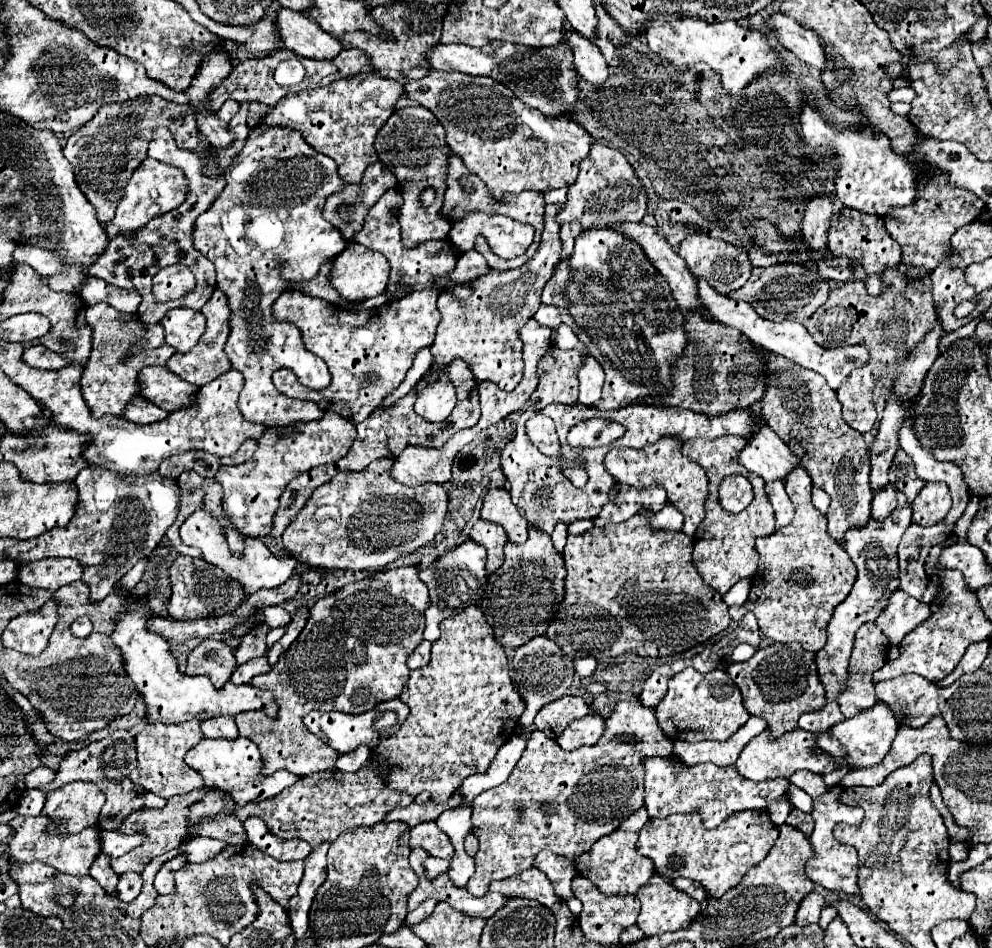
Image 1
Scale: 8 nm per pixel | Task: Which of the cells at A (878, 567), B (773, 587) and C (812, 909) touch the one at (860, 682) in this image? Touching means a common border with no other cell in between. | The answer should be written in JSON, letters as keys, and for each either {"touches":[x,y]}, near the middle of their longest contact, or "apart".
{"A":{"touches":[848,669]},"B":"apart","C":"apart"}

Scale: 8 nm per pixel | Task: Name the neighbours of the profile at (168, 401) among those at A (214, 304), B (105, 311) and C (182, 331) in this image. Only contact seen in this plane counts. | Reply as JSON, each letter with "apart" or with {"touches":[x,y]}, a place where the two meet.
{"A":{"touches":[180,377]},"B":{"touches":[139,372]},"C":"apart"}

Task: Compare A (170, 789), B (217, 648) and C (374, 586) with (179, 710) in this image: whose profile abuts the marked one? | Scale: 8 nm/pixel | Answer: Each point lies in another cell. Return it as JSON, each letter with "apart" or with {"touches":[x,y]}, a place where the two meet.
{"A":{"touches":[174,723]},"B":{"touches":[207,677]},"C":{"touches":[261,708]}}

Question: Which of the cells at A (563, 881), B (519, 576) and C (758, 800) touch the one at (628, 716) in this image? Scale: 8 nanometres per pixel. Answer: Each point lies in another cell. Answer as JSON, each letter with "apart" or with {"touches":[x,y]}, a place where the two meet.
{"A":{"touches":[552,852]},"B":"apart","C":{"touches":[644,771]}}

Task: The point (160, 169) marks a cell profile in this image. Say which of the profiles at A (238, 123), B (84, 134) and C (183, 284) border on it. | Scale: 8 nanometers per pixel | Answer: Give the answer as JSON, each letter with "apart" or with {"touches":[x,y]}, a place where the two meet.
{"A":{"touches":[180,203]},"B":{"touches":[124,190]},"C":"apart"}

